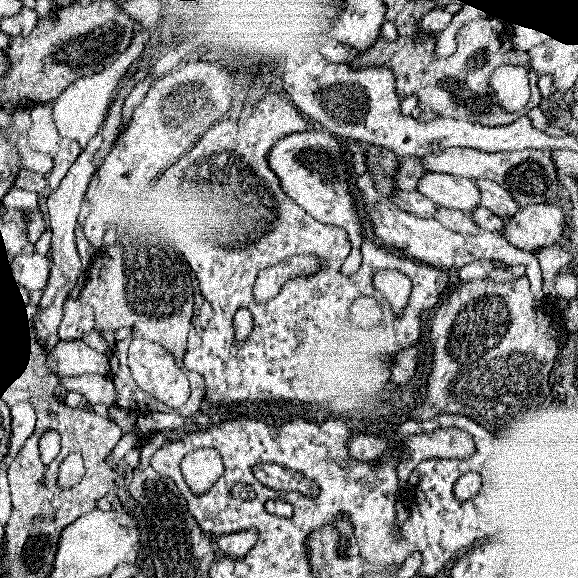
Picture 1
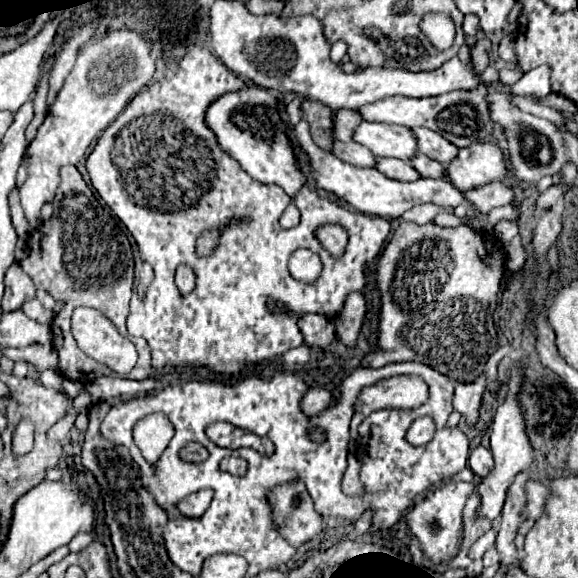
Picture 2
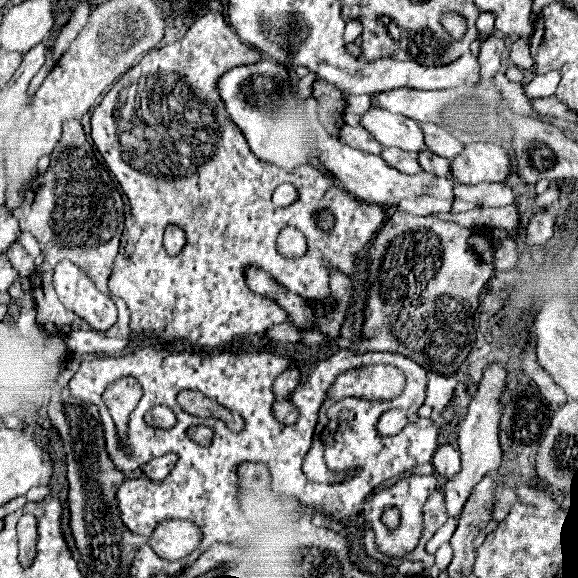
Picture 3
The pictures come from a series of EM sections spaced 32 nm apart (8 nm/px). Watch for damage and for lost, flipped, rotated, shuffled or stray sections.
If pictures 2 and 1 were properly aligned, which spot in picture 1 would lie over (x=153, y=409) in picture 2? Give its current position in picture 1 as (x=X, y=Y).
(x=204, y=446)

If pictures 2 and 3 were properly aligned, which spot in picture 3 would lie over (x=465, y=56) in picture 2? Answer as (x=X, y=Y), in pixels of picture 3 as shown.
(x=475, y=55)

